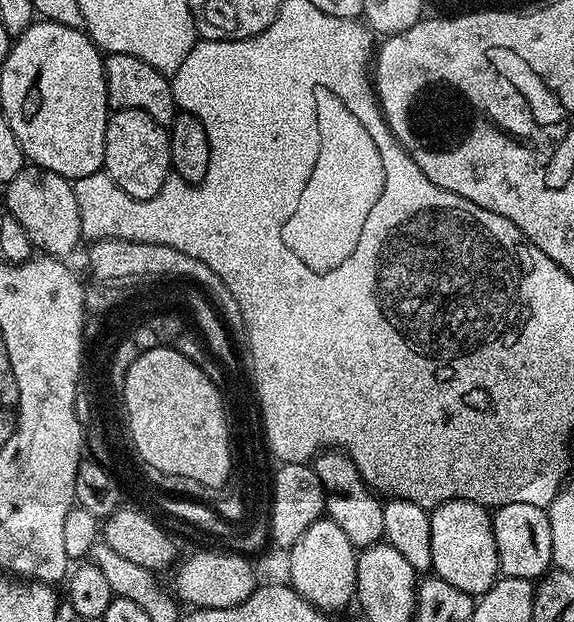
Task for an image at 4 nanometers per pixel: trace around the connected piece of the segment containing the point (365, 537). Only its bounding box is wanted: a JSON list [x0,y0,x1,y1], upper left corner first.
[314,450,384,548]

